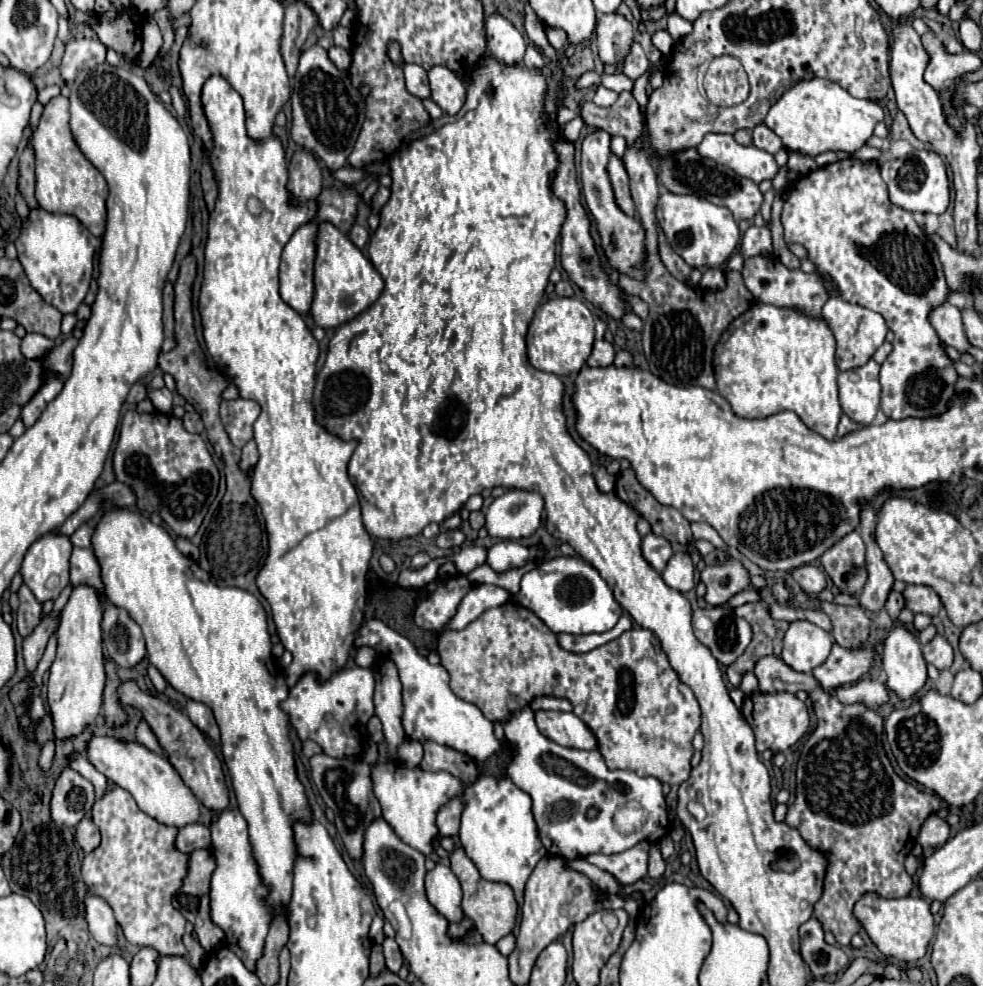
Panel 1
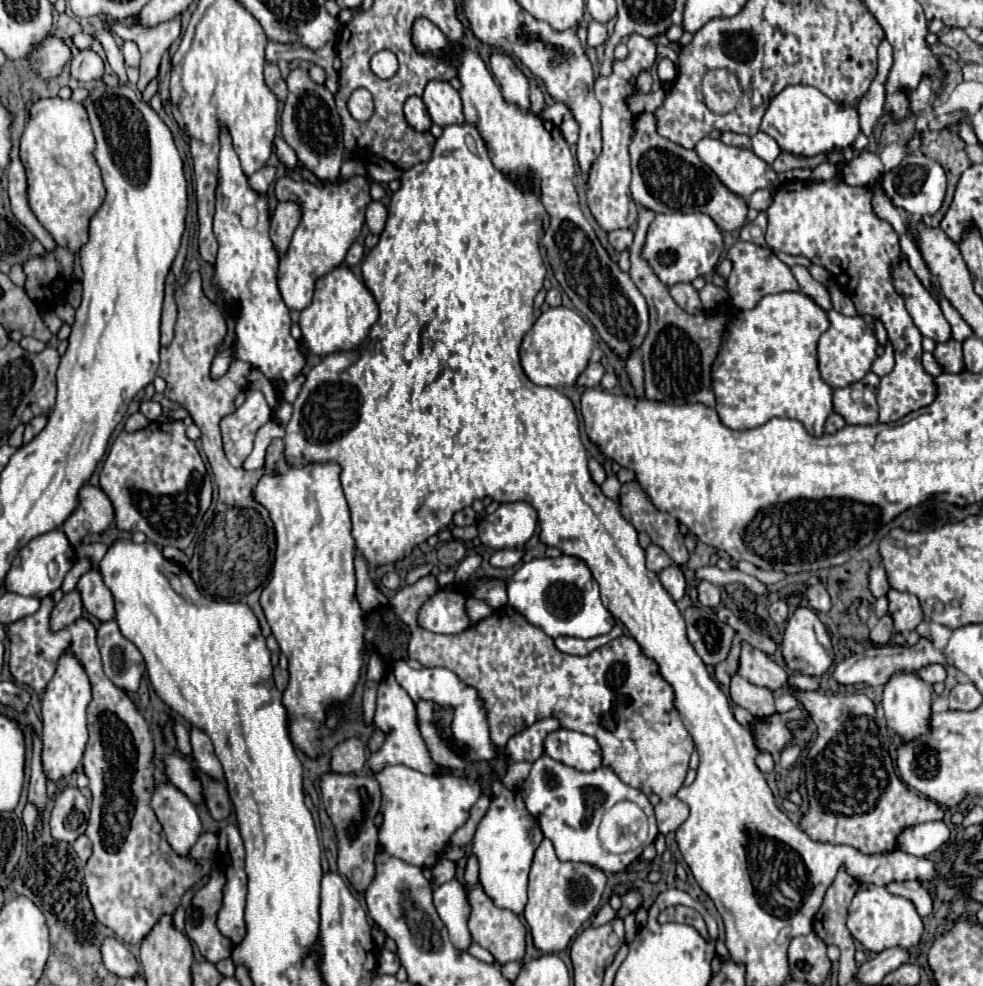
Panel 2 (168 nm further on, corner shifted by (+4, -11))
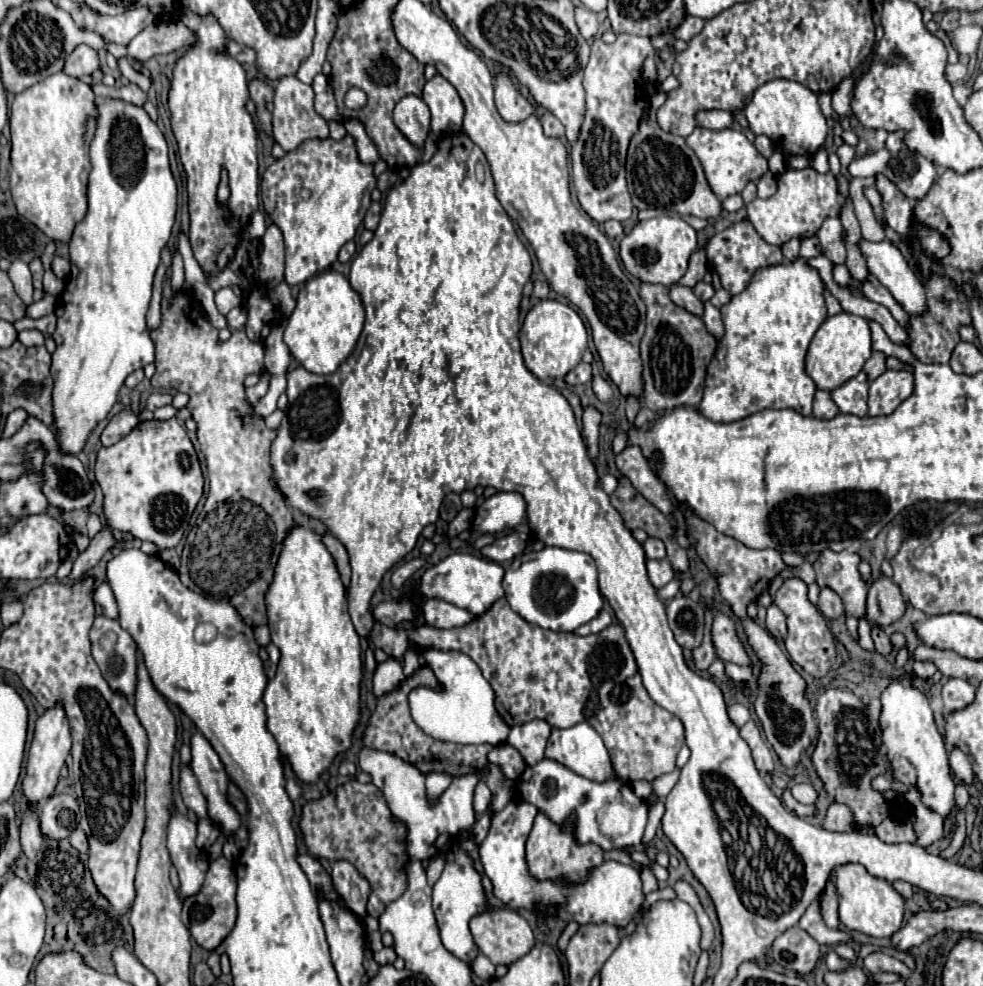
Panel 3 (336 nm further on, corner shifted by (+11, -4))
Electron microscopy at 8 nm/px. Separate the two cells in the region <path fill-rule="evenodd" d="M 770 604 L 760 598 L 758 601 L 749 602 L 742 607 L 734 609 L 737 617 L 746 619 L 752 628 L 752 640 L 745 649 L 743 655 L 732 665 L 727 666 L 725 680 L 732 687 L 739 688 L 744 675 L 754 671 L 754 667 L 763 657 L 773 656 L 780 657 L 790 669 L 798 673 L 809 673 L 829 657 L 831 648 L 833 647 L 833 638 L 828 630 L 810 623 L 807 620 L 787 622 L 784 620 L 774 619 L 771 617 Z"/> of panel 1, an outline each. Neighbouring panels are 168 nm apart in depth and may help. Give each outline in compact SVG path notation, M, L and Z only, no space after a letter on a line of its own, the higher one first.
M760 598L758 601L749 602L745 605L742 605L742 607L737 607L737 609L734 609L737 617L746 619L749 625L751 625L752 640L748 646L748 649L745 649L745 652L743 652L743 655L741 655L741 657L739 657L735 663L727 666L725 680L727 680L727 684L731 685L732 687L739 688L744 675L746 675L746 673L753 672L755 665L758 661L763 659L763 657L781 656L784 635L787 632L790 622L771 617L770 604L771 603L767 603L767 601L763 601L763 599Z
M807 620L790 622L783 639L781 660L798 673L809 673L829 657L833 638L828 630Z

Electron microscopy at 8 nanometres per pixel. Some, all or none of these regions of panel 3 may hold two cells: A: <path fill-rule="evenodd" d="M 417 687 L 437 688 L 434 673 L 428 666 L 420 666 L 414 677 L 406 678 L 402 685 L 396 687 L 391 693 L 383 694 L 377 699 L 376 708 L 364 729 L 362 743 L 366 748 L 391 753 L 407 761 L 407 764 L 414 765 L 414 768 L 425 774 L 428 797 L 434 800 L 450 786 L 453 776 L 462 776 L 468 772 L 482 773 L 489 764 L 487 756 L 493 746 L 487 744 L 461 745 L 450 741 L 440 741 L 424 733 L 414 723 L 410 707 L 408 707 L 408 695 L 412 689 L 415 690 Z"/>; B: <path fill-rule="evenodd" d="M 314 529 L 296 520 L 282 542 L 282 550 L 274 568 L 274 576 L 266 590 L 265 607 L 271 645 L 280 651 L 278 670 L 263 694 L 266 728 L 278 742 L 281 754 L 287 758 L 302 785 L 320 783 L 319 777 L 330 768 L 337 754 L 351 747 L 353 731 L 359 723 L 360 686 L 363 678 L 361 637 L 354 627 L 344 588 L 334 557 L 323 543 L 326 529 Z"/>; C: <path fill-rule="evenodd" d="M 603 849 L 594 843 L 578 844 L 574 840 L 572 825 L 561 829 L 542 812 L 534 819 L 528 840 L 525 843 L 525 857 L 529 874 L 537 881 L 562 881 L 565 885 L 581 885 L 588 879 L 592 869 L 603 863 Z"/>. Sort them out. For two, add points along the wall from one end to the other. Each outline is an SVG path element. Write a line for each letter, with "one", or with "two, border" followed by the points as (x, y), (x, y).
A: two, border (425, 774), (430, 771), (444, 771), (452, 776)
B: one
C: one

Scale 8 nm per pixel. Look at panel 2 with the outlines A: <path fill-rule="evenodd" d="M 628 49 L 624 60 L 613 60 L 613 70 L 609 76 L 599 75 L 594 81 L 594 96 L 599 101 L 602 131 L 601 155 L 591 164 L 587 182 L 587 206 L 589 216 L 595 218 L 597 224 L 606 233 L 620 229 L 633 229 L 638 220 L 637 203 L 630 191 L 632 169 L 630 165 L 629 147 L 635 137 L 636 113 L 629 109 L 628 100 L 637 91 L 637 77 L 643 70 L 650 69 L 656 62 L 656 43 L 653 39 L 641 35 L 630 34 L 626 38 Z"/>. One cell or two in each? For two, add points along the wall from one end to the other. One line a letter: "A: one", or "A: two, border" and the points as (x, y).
A: one

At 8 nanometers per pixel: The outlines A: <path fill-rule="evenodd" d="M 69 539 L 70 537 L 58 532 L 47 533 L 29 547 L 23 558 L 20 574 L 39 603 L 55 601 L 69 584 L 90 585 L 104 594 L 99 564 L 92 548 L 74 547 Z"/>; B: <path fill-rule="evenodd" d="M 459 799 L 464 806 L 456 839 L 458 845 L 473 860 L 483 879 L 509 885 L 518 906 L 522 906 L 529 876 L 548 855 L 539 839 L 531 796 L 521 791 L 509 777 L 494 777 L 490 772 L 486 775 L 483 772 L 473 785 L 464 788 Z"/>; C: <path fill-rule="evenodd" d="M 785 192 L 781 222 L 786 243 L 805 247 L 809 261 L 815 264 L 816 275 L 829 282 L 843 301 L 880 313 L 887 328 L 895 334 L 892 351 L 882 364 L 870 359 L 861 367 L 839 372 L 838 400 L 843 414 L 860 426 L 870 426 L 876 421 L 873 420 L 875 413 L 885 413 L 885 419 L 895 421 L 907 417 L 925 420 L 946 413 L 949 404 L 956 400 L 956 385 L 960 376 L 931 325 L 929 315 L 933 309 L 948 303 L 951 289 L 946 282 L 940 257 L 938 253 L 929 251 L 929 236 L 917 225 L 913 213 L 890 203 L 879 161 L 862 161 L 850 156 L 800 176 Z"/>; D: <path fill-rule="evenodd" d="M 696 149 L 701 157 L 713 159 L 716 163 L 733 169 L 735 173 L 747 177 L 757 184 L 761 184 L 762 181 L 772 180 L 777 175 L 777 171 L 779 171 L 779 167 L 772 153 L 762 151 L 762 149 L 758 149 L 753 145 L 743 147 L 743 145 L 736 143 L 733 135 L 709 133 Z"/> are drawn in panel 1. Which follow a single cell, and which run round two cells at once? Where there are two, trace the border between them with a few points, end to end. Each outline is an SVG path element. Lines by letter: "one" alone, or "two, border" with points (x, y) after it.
A: two, border (73, 546), (69, 558), (70, 583)
B: one
C: two, border (880, 364), (880, 388), (880, 412)
D: one

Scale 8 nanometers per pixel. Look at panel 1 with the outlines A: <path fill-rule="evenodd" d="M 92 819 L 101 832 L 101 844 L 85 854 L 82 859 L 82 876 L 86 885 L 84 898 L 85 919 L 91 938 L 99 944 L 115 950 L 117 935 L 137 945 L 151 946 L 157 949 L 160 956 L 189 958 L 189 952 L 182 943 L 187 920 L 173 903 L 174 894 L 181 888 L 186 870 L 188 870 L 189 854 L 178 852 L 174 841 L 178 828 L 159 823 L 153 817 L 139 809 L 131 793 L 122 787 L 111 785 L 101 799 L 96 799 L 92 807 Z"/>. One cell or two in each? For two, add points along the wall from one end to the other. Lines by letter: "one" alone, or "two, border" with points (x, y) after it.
A: two, border (86, 888), (100, 896), (110, 907), (120, 934)

